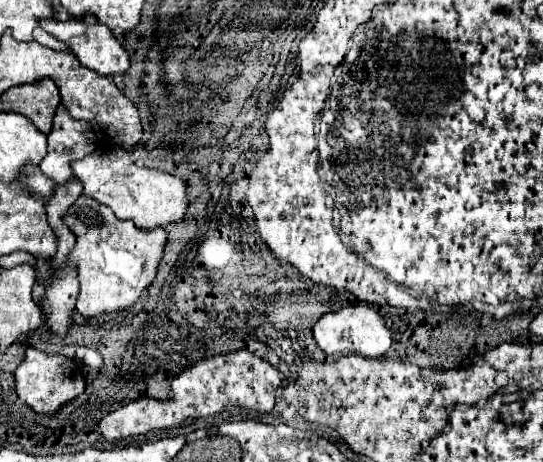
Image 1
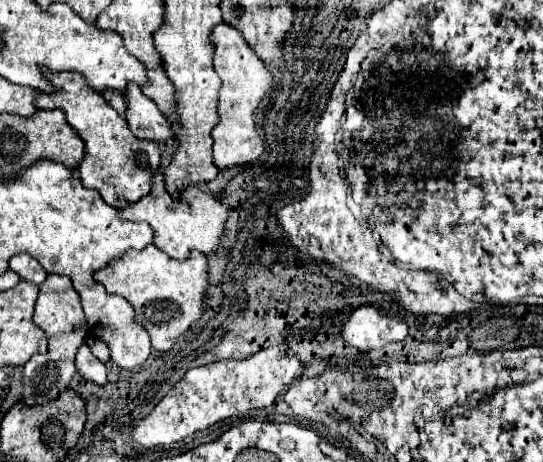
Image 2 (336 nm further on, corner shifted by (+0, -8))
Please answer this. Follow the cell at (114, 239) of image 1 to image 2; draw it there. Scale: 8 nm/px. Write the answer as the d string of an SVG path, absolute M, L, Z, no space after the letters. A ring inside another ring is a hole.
M150 244L144 250L130 250L116 262L100 268L94 272L94 280L98 280L106 292L124 296L134 308L138 324L148 330L152 348L166 352L172 348L178 336L202 316L202 302L208 288L208 264L206 256L198 250L190 252L190 256L180 262Z

